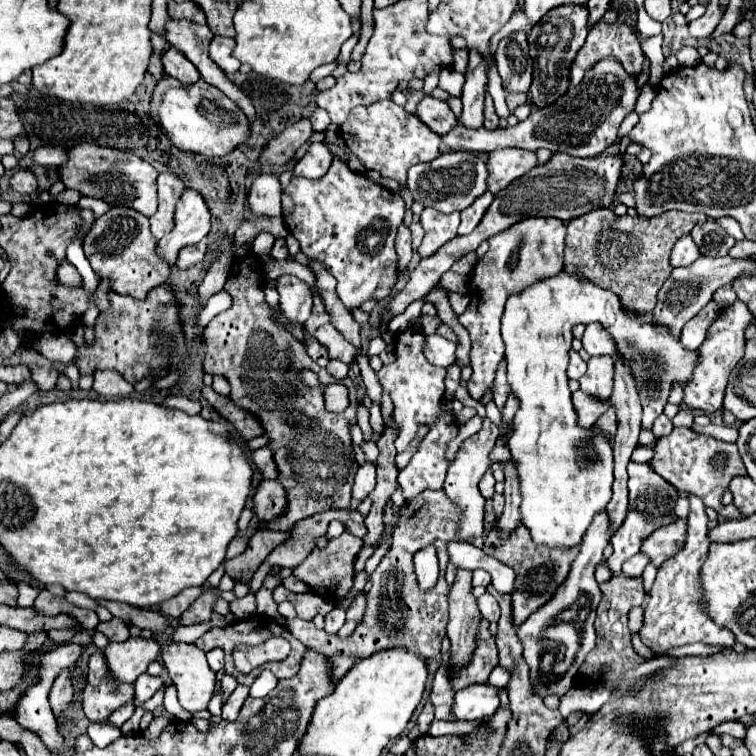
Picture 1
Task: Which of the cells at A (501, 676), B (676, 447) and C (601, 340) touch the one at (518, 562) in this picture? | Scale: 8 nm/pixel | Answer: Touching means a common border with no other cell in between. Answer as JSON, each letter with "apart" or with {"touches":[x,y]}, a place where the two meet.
{"A":"apart","B":"apart","C":"apart"}

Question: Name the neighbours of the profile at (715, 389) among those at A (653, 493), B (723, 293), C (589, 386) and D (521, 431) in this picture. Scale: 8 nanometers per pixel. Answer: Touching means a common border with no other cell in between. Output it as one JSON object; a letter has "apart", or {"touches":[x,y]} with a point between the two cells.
{"A":"apart","B":{"touches":[728,305]},"C":"apart","D":{"touches":[691,369]}}

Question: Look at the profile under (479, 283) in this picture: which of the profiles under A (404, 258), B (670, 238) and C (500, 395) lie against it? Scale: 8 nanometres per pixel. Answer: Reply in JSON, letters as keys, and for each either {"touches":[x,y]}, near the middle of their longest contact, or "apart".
{"A":"apart","B":{"touches":[564,247]},"C":{"touches":[495,372]}}

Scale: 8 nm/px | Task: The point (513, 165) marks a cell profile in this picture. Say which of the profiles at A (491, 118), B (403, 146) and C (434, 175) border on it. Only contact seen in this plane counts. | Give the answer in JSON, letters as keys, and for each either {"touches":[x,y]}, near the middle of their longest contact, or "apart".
{"A":"apart","B":"apart","C":{"touches":[486,175]}}

